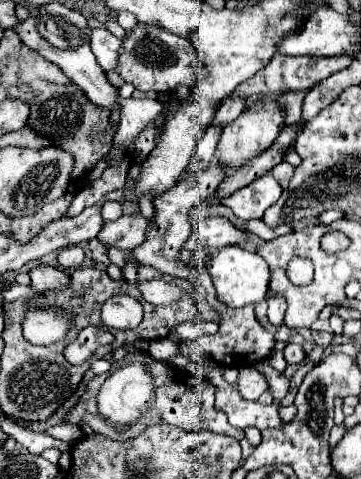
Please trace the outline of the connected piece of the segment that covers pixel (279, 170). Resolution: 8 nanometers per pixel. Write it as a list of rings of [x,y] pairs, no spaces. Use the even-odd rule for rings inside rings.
[[[279,163],[279,165],[275,165],[275,169],[273,171],[269,171],[277,181],[281,181],[281,183],[287,183],[291,177],[293,177],[293,169],[295,167],[291,167],[289,163]]]

